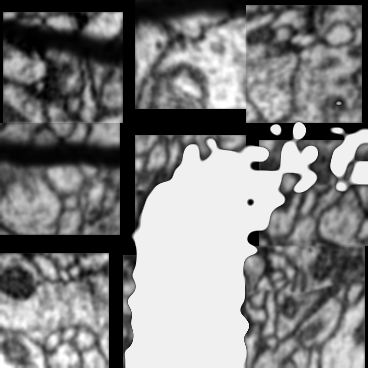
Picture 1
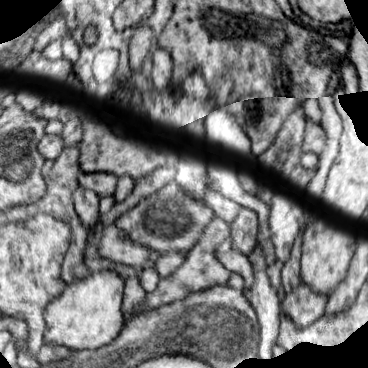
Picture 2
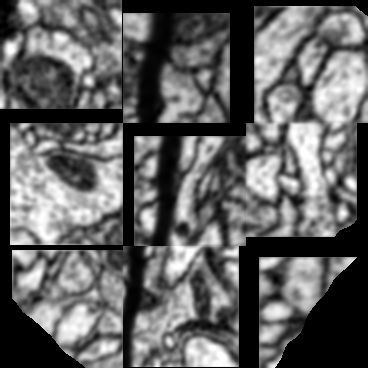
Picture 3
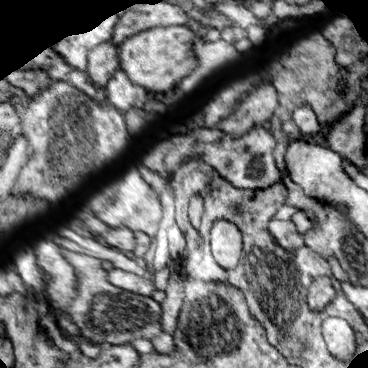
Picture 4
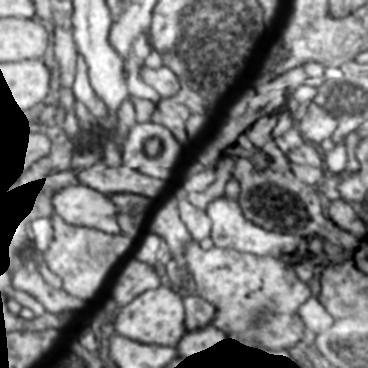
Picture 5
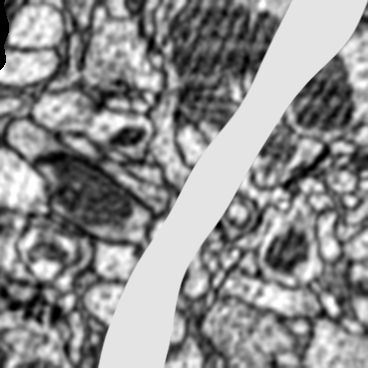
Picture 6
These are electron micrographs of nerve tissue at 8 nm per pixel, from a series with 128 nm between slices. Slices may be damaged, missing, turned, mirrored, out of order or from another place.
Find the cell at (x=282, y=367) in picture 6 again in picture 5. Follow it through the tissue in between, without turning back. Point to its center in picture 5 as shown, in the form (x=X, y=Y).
(x=316, y=318)

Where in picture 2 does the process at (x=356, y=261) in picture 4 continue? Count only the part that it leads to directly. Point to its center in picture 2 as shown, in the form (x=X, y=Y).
(x=230, y=17)

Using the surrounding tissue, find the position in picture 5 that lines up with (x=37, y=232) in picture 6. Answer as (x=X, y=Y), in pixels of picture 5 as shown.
(x=93, y=238)

